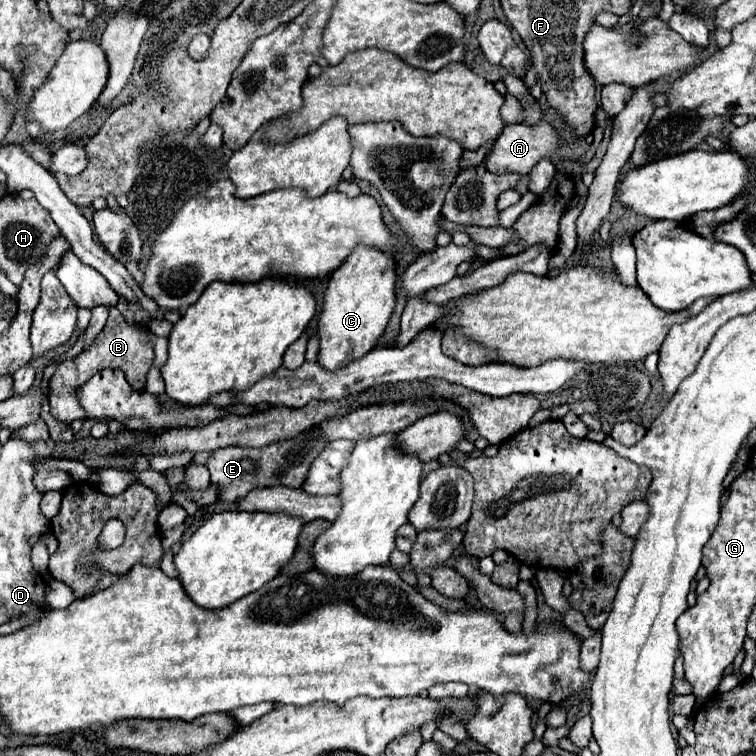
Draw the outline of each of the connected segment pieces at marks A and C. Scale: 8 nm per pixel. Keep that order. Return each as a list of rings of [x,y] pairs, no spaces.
[[[540,120],[540,124],[512,124],[506,126],[504,132],[496,138],[496,144],[492,146],[488,158],[486,158],[486,166],[492,172],[518,172],[518,174],[528,174],[532,172],[532,168],[542,160],[542,158],[550,158],[554,160],[560,152],[562,146],[562,138],[560,134],[544,120]]]
[[[358,244],[354,252],[330,276],[318,322],[320,336],[318,362],[328,370],[336,370],[368,354],[376,346],[378,338],[384,334],[384,328],[394,312],[394,306],[396,306],[394,256],[380,248]]]

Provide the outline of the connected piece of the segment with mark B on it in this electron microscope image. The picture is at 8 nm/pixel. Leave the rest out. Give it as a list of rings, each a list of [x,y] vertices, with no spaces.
[[[112,308],[104,330],[94,340],[94,344],[88,350],[80,352],[76,358],[64,360],[56,366],[56,372],[50,378],[50,390],[52,390],[50,392],[50,412],[52,412],[52,416],[68,425],[77,419],[87,419],[86,412],[80,406],[76,396],[76,388],[86,384],[94,374],[98,374],[104,368],[120,368],[126,374],[126,380],[130,382],[130,386],[134,390],[138,390],[138,392],[144,390],[146,376],[148,376],[152,362],[154,362],[154,346],[148,340],[148,336],[138,326],[130,326],[124,320],[124,316]]]

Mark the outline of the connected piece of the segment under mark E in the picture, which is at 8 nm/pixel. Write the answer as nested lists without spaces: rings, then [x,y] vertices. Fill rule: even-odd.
[[[308,428],[300,432],[296,438],[282,440],[268,444],[264,448],[240,448],[240,446],[228,446],[220,448],[212,454],[212,458],[206,462],[212,482],[218,486],[218,498],[224,502],[236,502],[242,496],[246,496],[252,488],[262,486],[288,486],[288,488],[302,488],[304,480],[308,478],[308,466],[312,466],[312,460],[320,456],[320,452],[326,448],[326,438],[318,428]]]

